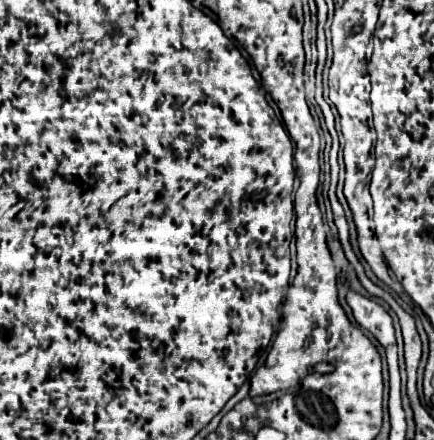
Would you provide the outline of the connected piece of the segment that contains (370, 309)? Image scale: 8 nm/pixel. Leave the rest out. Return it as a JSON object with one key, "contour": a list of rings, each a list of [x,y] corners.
{"contour":[[[348,291],[346,293],[346,303],[350,305],[358,325],[368,329],[378,339],[378,343],[382,347],[396,345],[392,317],[388,315],[388,311],[380,303],[372,301],[372,299],[356,293],[356,291]]]}

